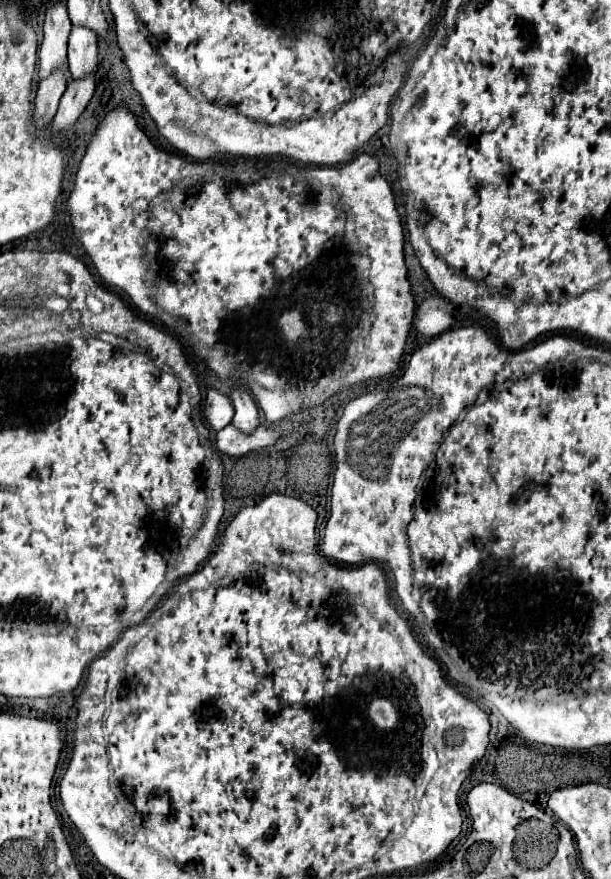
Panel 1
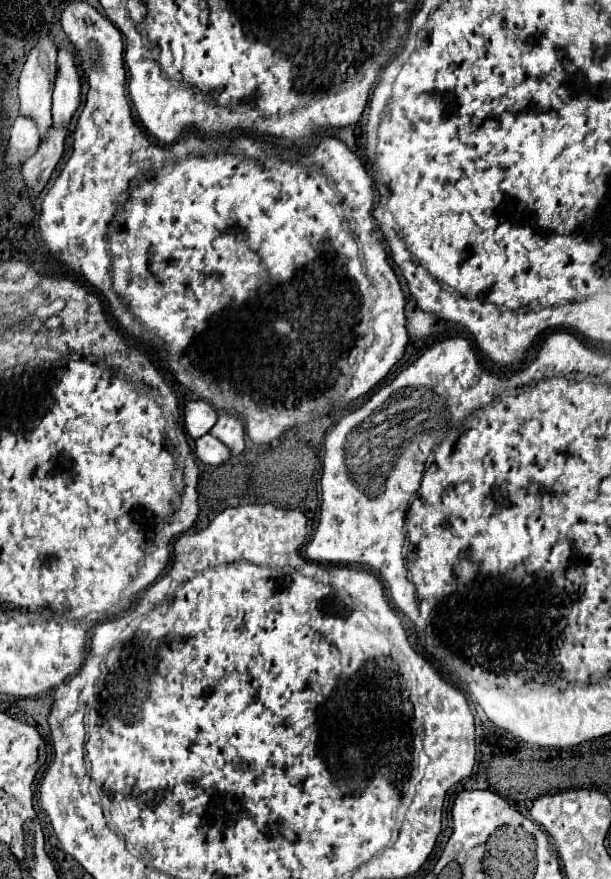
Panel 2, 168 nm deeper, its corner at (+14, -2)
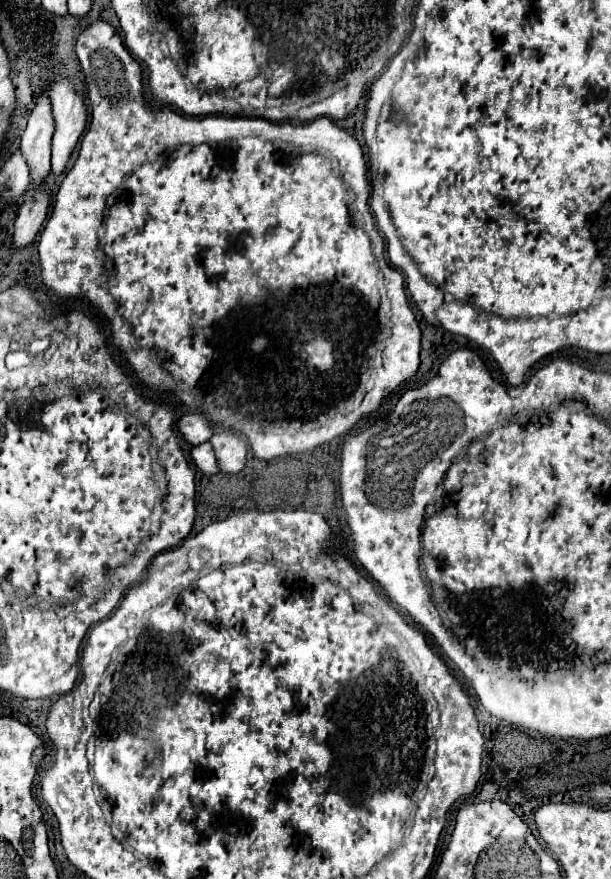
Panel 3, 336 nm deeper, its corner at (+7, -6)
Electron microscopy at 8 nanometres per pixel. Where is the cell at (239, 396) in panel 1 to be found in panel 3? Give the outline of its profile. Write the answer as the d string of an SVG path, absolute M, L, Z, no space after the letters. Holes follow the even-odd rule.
M216 431L210 439L214 453L216 453L216 461L222 473L238 473L242 471L242 467L246 465L246 451L248 445L246 441L236 435L234 431Z

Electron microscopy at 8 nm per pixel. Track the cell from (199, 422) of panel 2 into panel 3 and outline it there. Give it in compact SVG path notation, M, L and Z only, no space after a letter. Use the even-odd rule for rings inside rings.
M184 415L180 417L178 421L178 431L182 433L182 437L190 443L190 445L200 445L200 443L206 443L212 435L214 435L214 429L208 421L204 421L202 415Z

